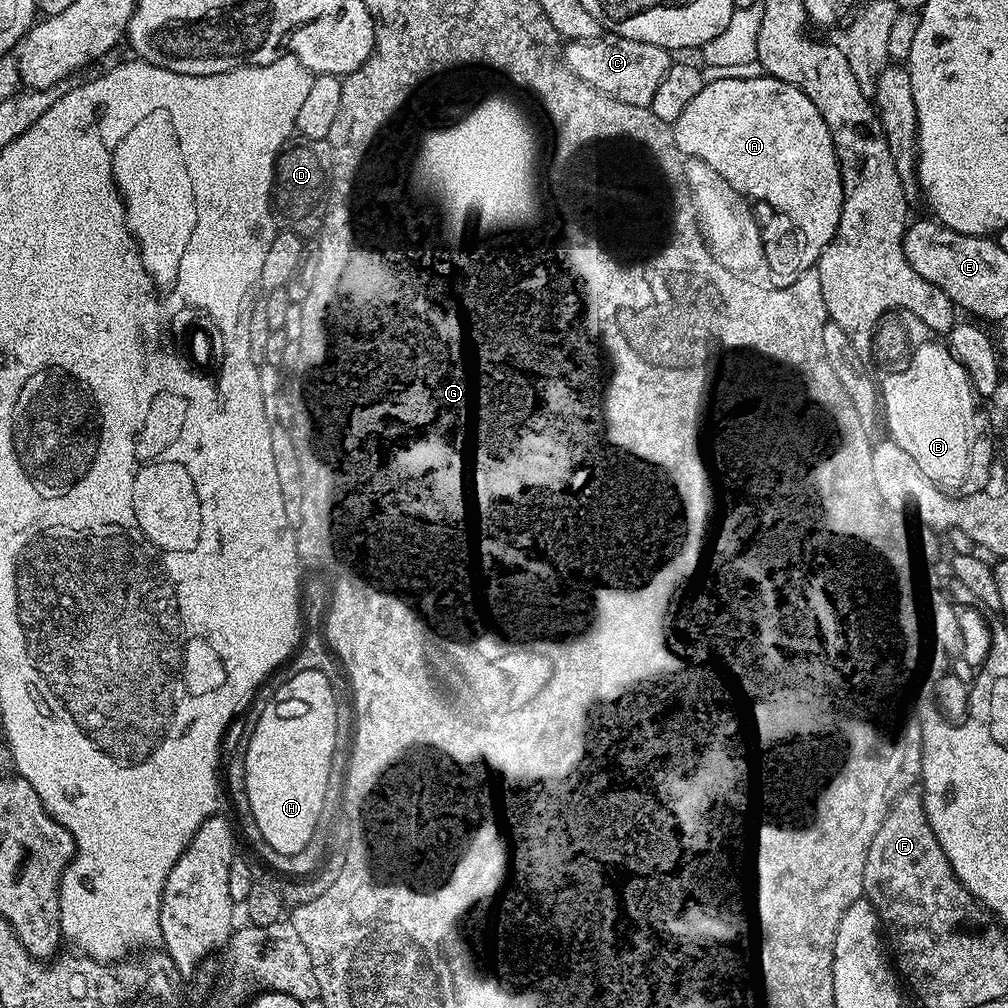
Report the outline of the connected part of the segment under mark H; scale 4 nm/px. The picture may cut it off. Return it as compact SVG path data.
M304 669L302 674L297 674L296 680L292 680L292 684L288 684L288 688L284 688L284 692L280 692L280 696L276 696L276 700L272 700L272 704L268 704L268 712L264 712L264 720L260 720L260 728L256 728L255 738L250 737L246 745L244 789L248 795L247 811L249 813L252 812L252 820L256 823L255 831L278 854L296 854L298 850L302 850L307 842L310 841L315 823L318 821L318 814L321 813L322 808L325 806L320 800L320 796L324 796L324 776L328 776L328 757L334 747L332 694L328 689L326 674L317 674L315 670Z

